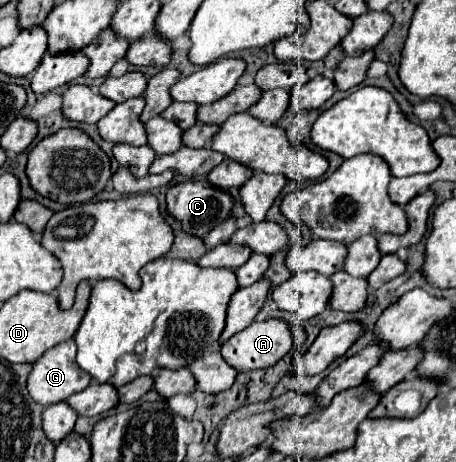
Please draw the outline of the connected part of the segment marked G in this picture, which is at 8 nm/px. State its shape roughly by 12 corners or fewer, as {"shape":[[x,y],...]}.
{"shape":[[76,342],[34,362],[28,392],[50,406],[92,380],[76,364]]}

